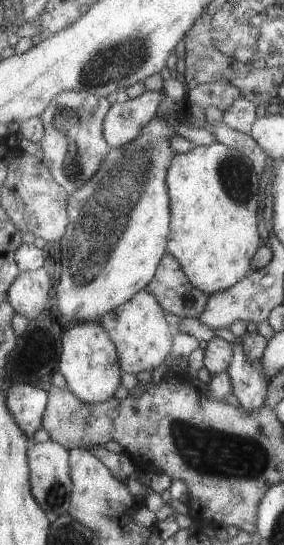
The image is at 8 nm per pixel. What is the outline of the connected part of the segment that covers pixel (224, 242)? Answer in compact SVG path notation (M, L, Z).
M220 142L178 154L168 167L172 233L167 252L180 261L192 285L209 296L234 287L252 271L252 259L263 243L258 229L258 177L246 153Z

